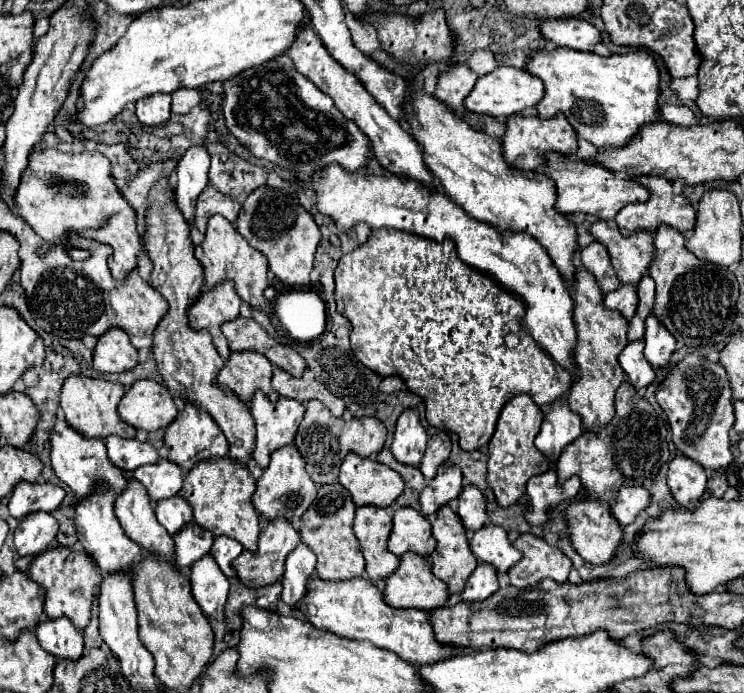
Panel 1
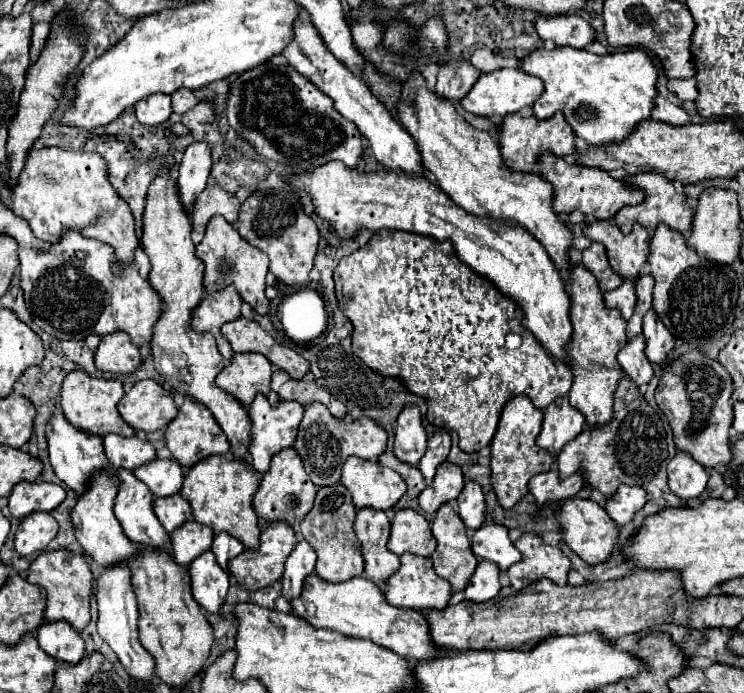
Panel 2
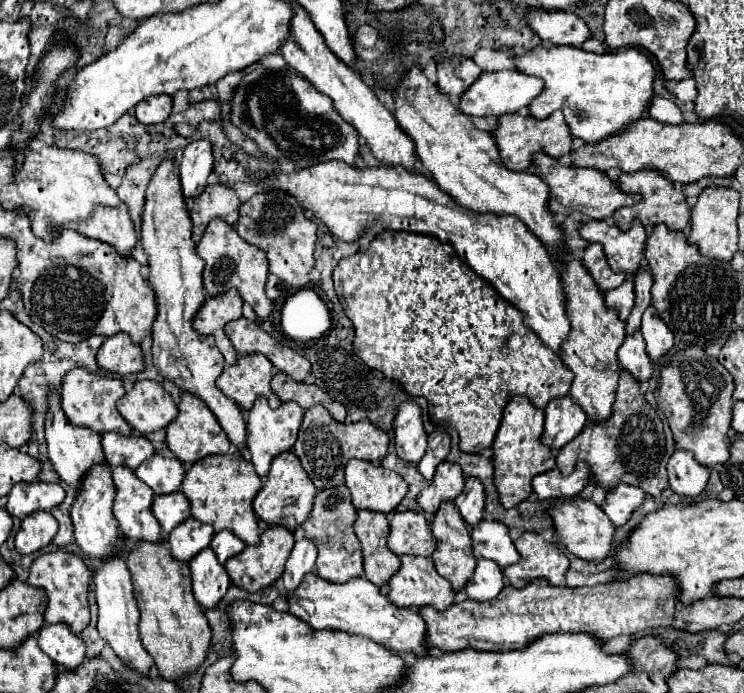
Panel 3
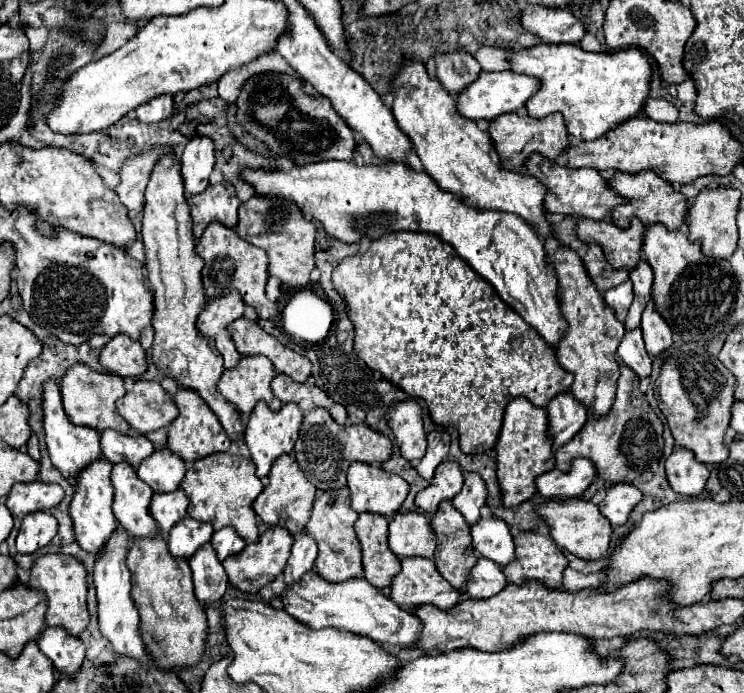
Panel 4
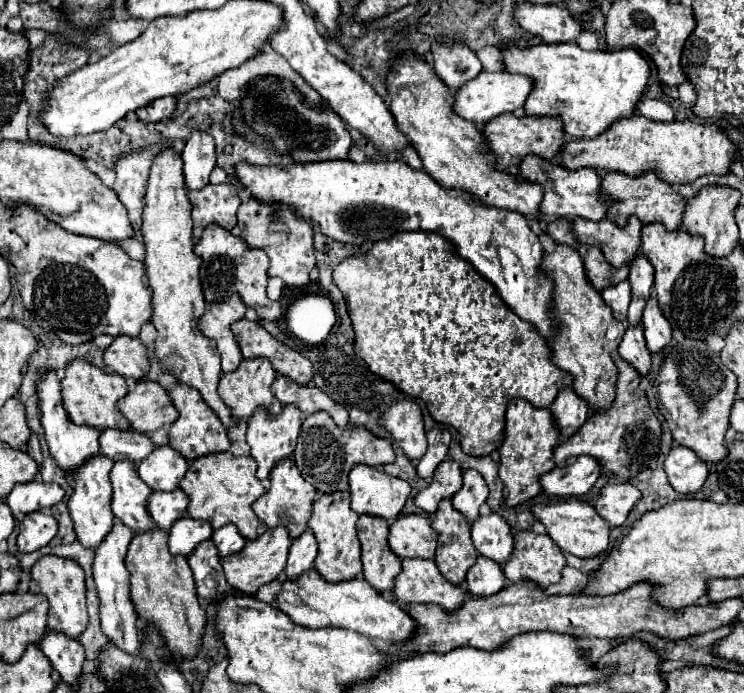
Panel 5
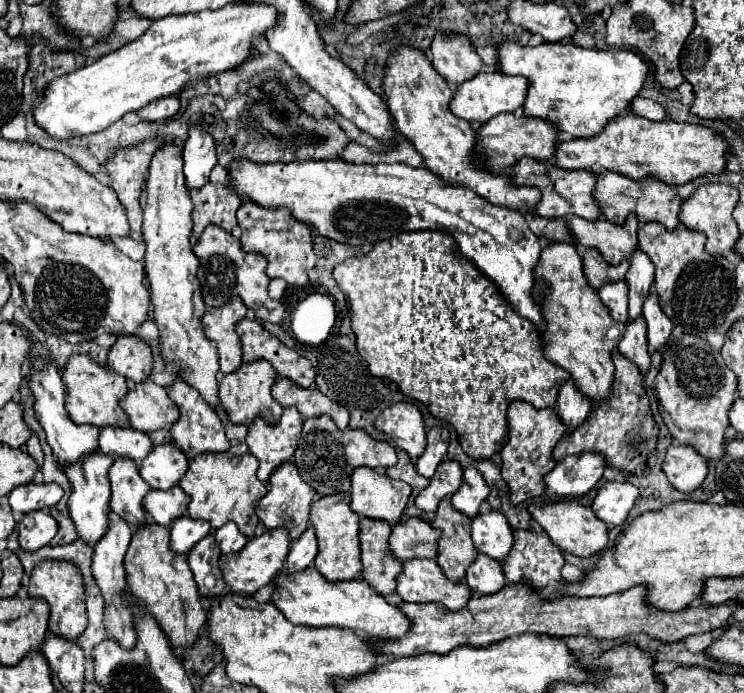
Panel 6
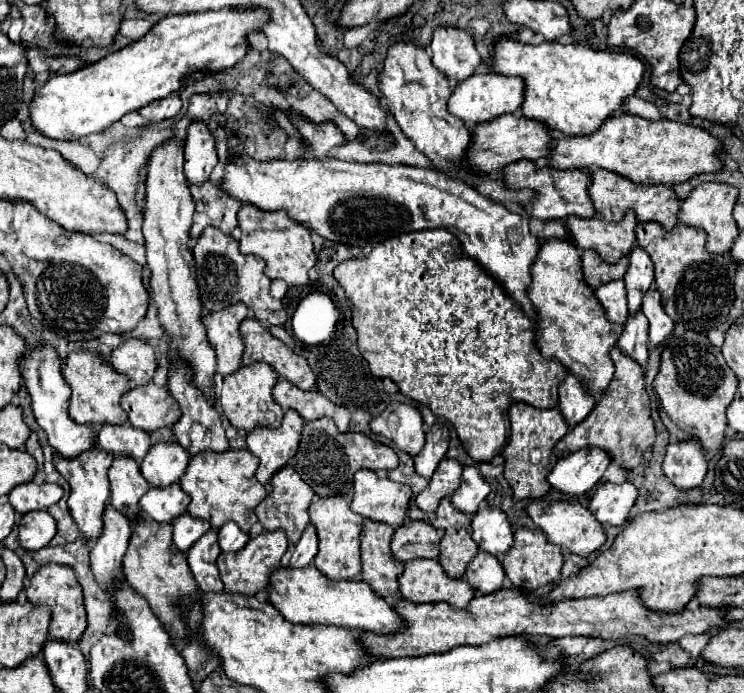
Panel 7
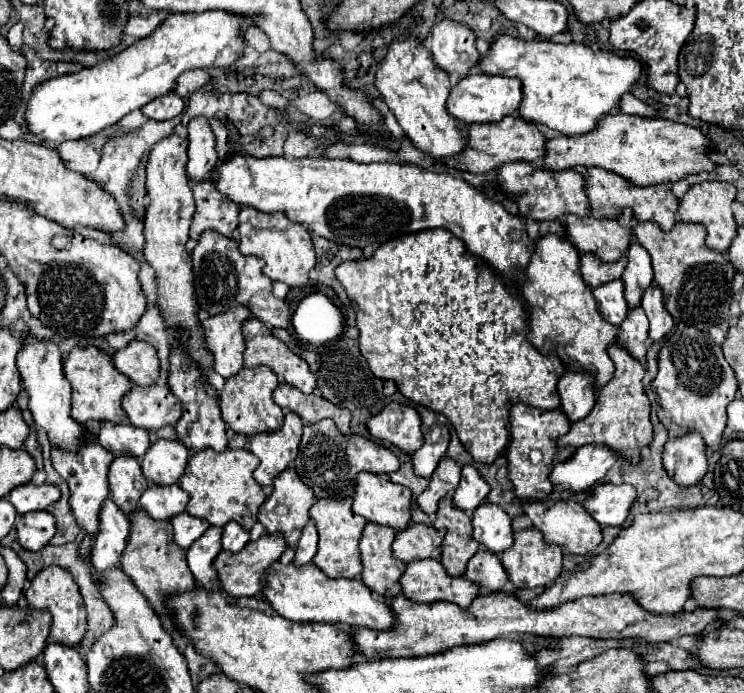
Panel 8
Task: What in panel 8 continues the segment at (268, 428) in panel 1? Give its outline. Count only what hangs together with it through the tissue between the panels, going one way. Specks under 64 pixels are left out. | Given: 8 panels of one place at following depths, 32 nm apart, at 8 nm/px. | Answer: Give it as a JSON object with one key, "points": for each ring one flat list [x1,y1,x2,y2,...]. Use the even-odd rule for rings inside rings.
{"points":[[288,412,280,430,248,438,250,452,260,458,260,466,254,470,258,484,272,486,272,480,296,458,302,426,304,422,300,420,300,416]]}

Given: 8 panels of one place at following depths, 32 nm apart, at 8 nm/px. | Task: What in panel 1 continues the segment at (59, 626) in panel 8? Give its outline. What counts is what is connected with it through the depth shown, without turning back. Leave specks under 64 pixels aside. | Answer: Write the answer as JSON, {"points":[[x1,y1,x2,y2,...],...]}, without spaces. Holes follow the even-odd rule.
{"points":[[50,548,34,558,30,566,30,578,46,590,44,614,48,618,68,616,76,628,84,628,90,622,90,608,102,580,92,556,86,556,86,552,76,552,72,548]]}

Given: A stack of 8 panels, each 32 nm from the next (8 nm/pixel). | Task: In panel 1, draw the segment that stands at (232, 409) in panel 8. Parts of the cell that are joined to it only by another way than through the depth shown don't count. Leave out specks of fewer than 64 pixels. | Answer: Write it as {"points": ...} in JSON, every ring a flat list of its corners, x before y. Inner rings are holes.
{"points":[[230,352,218,382,236,392,244,402,250,402,254,390,262,390,270,400,278,400,278,392,272,388,272,364,256,352]]}

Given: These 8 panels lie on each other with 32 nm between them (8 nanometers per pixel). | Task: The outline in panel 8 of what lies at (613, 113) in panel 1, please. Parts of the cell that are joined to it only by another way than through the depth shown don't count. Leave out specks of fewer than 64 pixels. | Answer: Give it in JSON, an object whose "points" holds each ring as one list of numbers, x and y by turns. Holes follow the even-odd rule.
{"points":[[500,36,494,40,488,54,480,60,480,68,486,74,520,78,524,88,520,116,566,136,592,132,604,116,618,110,620,98,632,92,642,74,642,64,636,58,618,56,606,50,592,52,590,46,576,42,524,42,514,36]]}

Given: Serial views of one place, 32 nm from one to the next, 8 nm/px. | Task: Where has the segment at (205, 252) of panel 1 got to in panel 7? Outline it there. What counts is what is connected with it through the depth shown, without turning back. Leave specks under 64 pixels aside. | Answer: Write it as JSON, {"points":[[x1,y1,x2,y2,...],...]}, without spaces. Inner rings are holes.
{"points":[[206,228,192,252,196,256,196,280,200,288,200,300,206,312,216,312,234,302,244,302,264,324,282,326,286,322,284,304,268,294,270,278,264,274,264,260,260,256,242,254,238,240,234,240,230,234,220,232,218,228]]}

